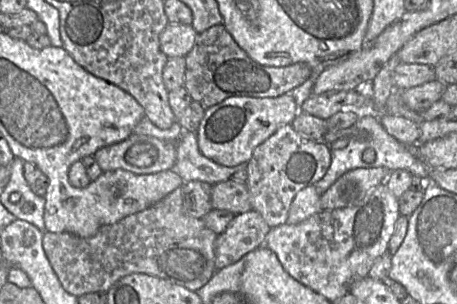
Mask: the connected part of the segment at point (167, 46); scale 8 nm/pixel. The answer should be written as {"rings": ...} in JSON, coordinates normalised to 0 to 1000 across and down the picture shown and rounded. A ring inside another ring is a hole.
{"rings":[[[368,76],[348,118],[350,161],[368,191],[405,188],[431,118],[420,82]]]}

